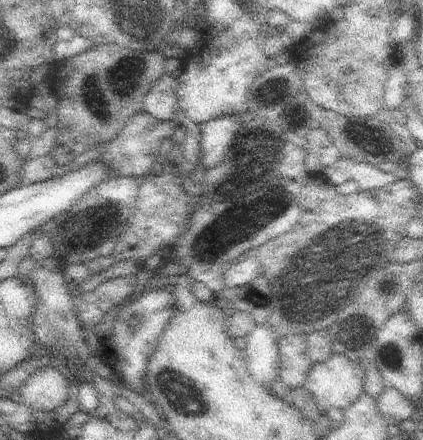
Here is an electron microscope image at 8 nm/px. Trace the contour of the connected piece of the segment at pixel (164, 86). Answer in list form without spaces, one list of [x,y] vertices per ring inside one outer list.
[[[168,75],[160,77],[152,85],[152,89],[146,93],[144,99],[144,111],[148,111],[154,119],[160,121],[172,121],[178,117],[178,105],[176,105],[176,81]]]

